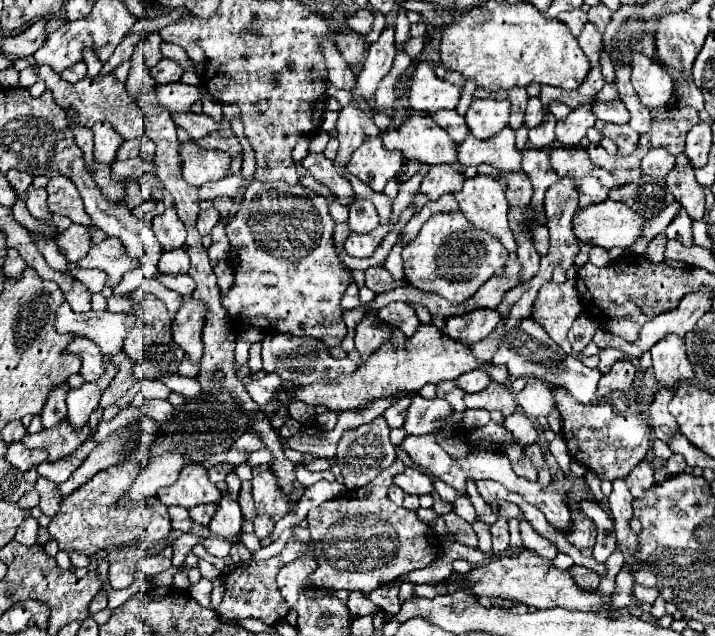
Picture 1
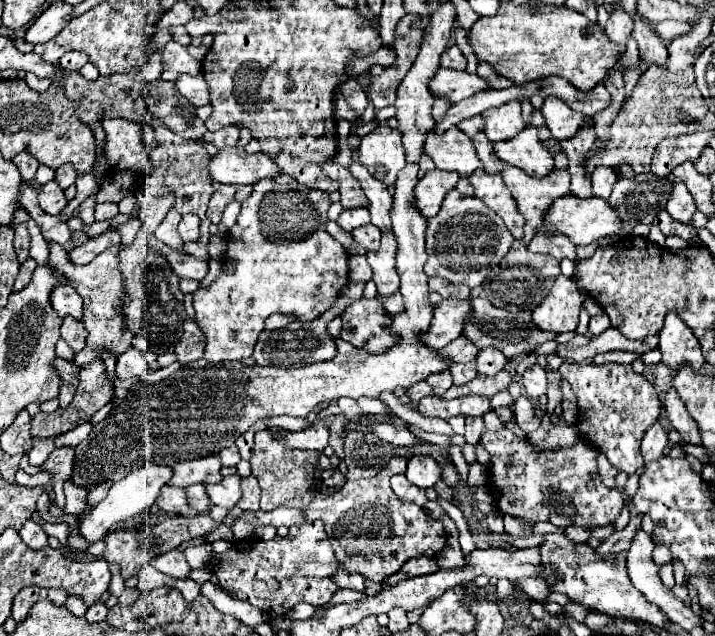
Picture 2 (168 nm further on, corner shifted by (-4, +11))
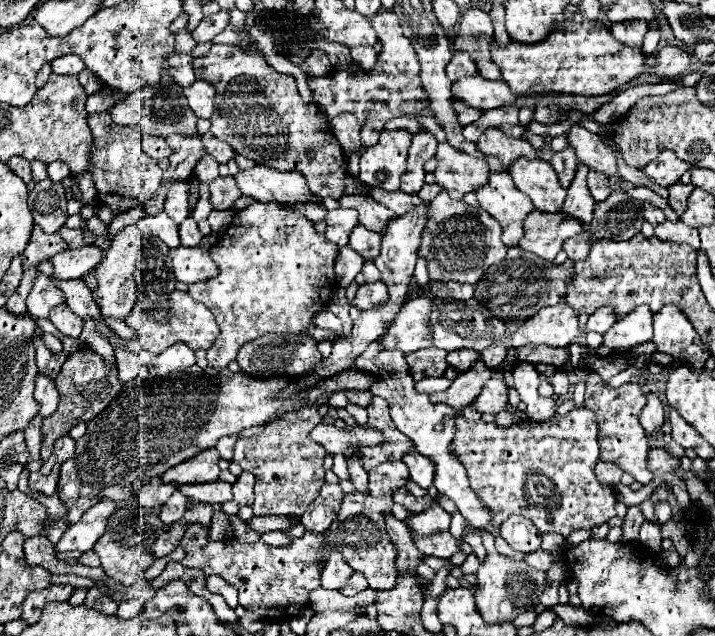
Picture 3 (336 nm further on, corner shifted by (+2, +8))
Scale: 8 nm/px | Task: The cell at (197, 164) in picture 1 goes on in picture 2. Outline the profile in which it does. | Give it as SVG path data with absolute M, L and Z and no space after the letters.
M239 146L221 148L207 162L209 174L221 184L255 184L261 178L279 176L281 170L263 152L247 154Z

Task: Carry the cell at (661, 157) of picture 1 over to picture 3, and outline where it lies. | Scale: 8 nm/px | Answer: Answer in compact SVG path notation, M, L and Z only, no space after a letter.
M661 151L655 161L651 161L643 171L647 177L657 181L661 187L669 187L681 179L685 171L689 171L691 165L681 161L673 151Z

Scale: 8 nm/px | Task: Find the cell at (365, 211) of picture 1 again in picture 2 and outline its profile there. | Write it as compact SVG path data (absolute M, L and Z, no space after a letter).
M351 208L351 210L343 210L341 216L337 218L337 224L351 232L357 226L363 226L369 222L369 208Z

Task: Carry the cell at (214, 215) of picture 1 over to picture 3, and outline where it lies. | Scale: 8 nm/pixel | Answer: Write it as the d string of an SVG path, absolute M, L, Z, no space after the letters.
M217 177L209 187L215 211L231 209L231 205L241 197L241 191L237 191L237 183L233 183L233 177Z

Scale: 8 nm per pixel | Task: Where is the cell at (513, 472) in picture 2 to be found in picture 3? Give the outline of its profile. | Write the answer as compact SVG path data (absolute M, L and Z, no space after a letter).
M575 407L565 417L551 417L543 423L523 419L511 427L497 427L495 423L485 421L465 421L457 415L457 431L449 449L469 471L473 491L493 511L493 523L501 525L509 515L521 513L533 521L539 533L559 533L567 537L577 529L593 529L617 515L615 489L599 483L593 471L599 461L597 435L597 417L587 407Z

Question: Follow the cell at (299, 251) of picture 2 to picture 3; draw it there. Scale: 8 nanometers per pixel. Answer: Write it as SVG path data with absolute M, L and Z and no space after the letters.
M253 201L247 209L233 217L233 223L211 249L213 261L219 265L219 275L203 283L189 285L189 295L201 301L213 315L221 329L213 347L207 351L209 367L227 367L241 345L265 335L265 333L305 333L317 341L333 341L337 335L329 329L321 329L313 323L313 315L327 307L331 293L339 287L335 279L335 257L339 247L329 243L321 233L315 231L313 223L307 221L297 211L289 211L277 203L257 203Z

